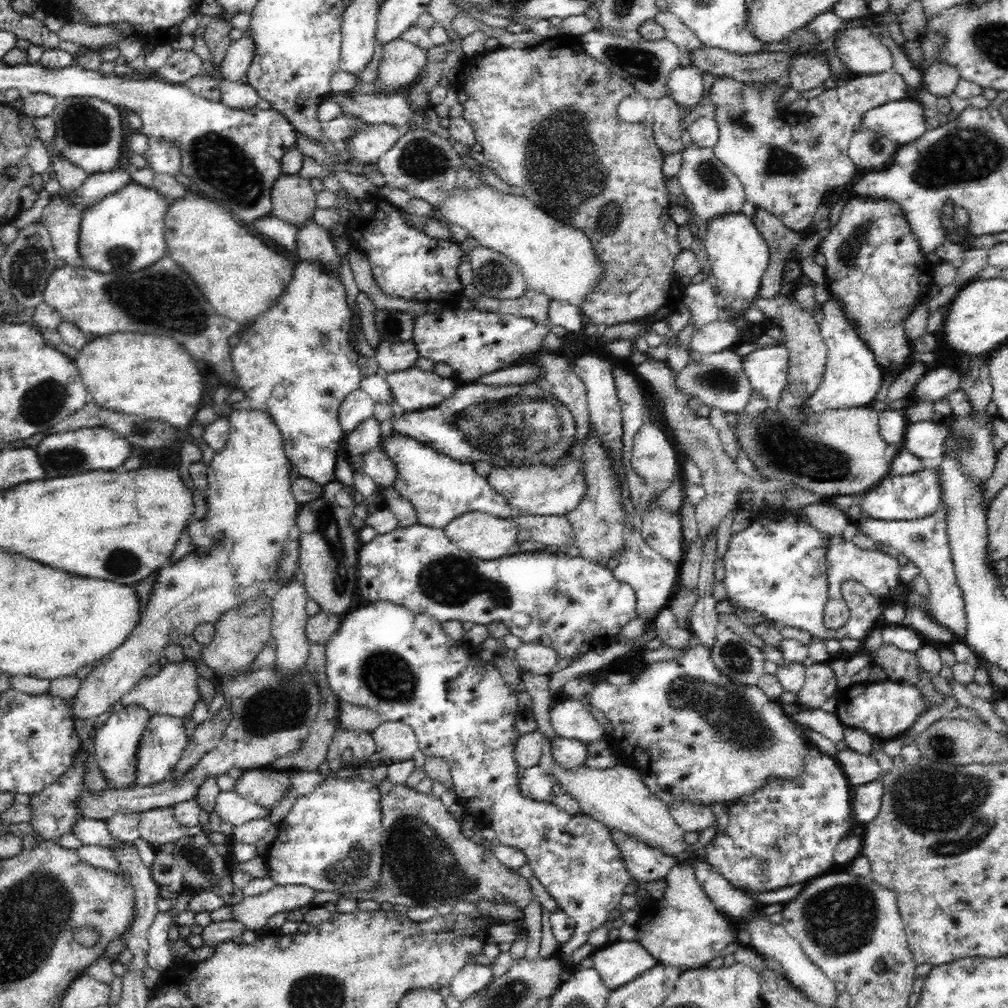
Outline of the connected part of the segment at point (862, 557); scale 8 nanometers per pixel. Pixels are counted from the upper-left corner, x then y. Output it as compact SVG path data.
M851 541L842 542L836 546L831 546L828 550L827 582L829 583L829 600L825 605L824 624L828 628L840 628L849 619L849 609L842 598L842 584L846 580L854 580L864 585L871 596L880 598L887 607L896 604L907 604L911 588L899 579L901 567L898 558L888 556L882 550L861 550Z

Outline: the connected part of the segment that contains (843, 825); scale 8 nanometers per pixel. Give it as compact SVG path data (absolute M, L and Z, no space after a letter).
M818 748L804 752L799 775L789 779L770 775L759 787L728 804L730 826L724 834L718 831L704 846L705 860L736 888L744 887L754 892L770 892L798 882L806 883L817 875L832 871L836 863L833 859L835 846L857 827L848 783L842 766L820 764Z

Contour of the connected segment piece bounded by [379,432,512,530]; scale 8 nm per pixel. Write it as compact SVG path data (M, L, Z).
M390 433L379 444L396 466L391 486L400 496L410 500L416 509L418 523L424 527L443 530L456 517L474 511L500 518L511 516L510 503L489 486L487 477L476 473L473 463L452 460L452 457L403 433Z

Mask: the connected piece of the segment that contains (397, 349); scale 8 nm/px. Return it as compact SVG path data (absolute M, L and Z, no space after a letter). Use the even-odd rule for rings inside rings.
M380 341L375 348L375 358L380 373L398 372L414 366L419 356L415 341Z

